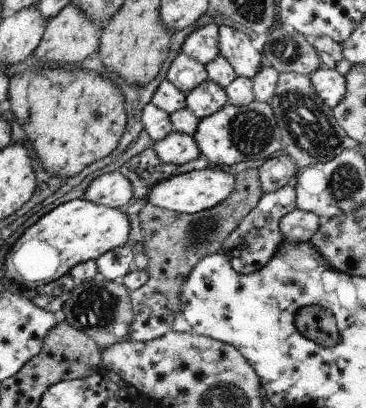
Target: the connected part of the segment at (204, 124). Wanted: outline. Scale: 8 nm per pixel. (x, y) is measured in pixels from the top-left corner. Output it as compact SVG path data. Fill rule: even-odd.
M254 99L240 107L226 102L222 109L199 120L193 138L199 153L212 165L232 165L240 161L268 159L283 147L281 131L274 121L272 108L266 102Z

